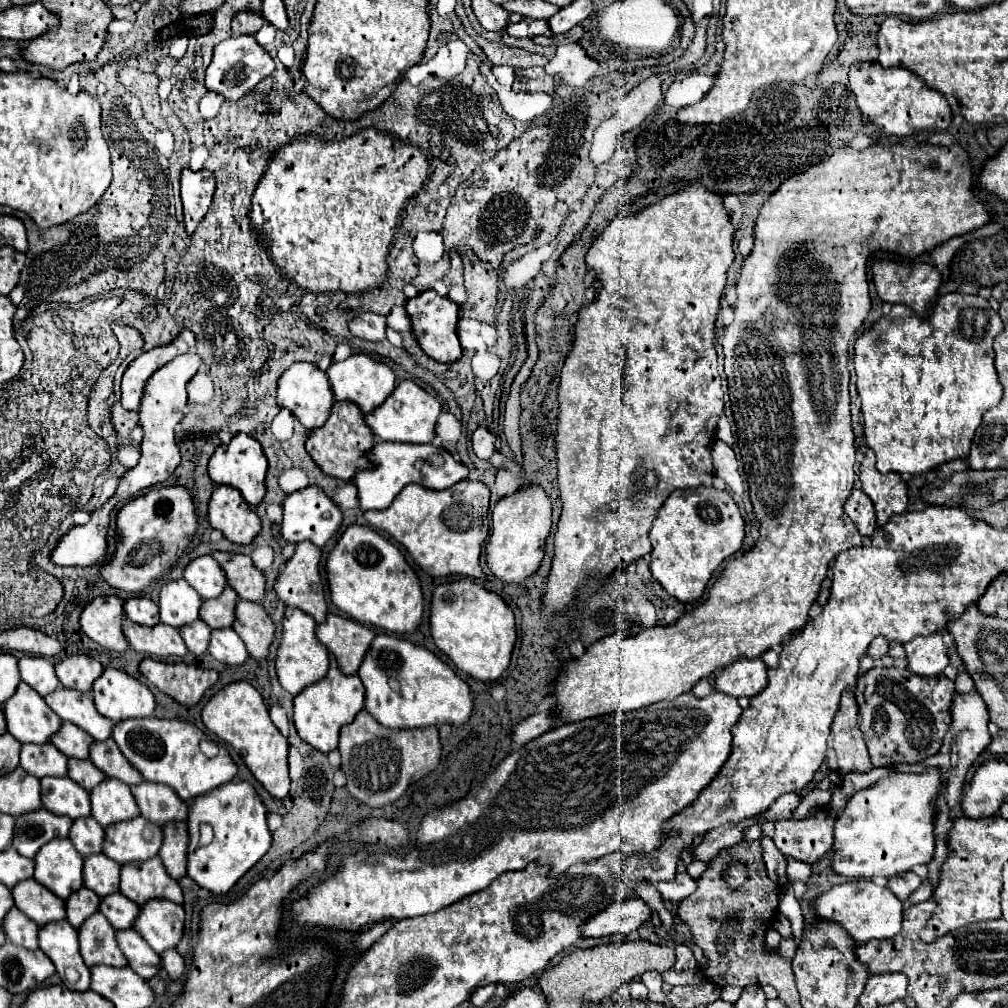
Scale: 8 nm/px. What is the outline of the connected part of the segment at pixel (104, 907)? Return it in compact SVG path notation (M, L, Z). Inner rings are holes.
M117 892L113 896L101 898L99 912L107 916L107 920L111 922L111 926L115 930L129 930L129 928L133 928L133 924L135 924L141 910L135 902L127 900L123 894Z

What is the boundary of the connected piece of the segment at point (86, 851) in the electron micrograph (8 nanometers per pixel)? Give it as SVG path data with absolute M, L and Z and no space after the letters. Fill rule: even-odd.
M83 818L75 820L73 828L69 832L69 840L73 842L75 850L81 856L91 856L91 854L101 854L103 852L103 840L105 840L105 830L97 824L97 820Z

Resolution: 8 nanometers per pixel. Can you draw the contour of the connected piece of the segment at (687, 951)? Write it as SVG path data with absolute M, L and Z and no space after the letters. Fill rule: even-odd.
M675 943L675 949L677 954L677 960L673 967L675 970L685 971L697 966L692 950L688 946Z

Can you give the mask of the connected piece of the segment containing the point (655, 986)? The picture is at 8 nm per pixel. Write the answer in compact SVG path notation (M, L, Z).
M649 970L649 972L645 974L645 986L649 988L651 1000L663 1002L665 994L663 994L663 990L661 990L661 986L663 986L663 978L661 978L661 972L659 972L659 970Z

